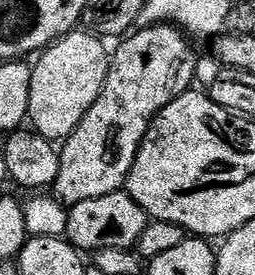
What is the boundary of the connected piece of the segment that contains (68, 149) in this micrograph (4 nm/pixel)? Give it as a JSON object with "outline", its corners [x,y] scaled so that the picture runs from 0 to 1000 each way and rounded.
{"outline":[[[671,84],[604,91],[592,105],[561,109],[549,120],[514,120],[486,131],[463,153],[467,164],[427,207],[427,247],[420,255],[420,284],[412,287],[412,316],[396,331],[396,345],[380,360],[380,375],[365,375],[365,389],[349,389],[349,404],[333,418],[333,433],[318,433],[318,447],[290,469],[278,495],[243,516],[239,553],[231,560],[231,618],[224,622],[224,651],[208,676],[208,702],[227,727],[243,731],[251,749],[275,753],[302,738],[333,738],[333,724],[396,724],[396,709],[427,709],[431,702],[471,698],[498,669],[498,640],[522,607],[522,578],[537,564],[537,549],[553,535],[553,520],[569,505],[576,469],[592,455],[592,436],[647,393],[663,375],[678,375],[678,360],[694,360],[714,338],[737,335],[753,320],[765,291],[761,251],[773,218],[773,193],[749,182],[749,164],[729,149],[722,109],[690,98]]]}

